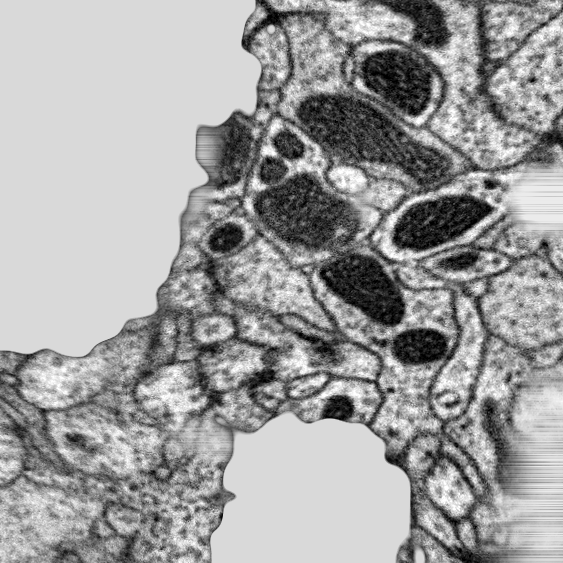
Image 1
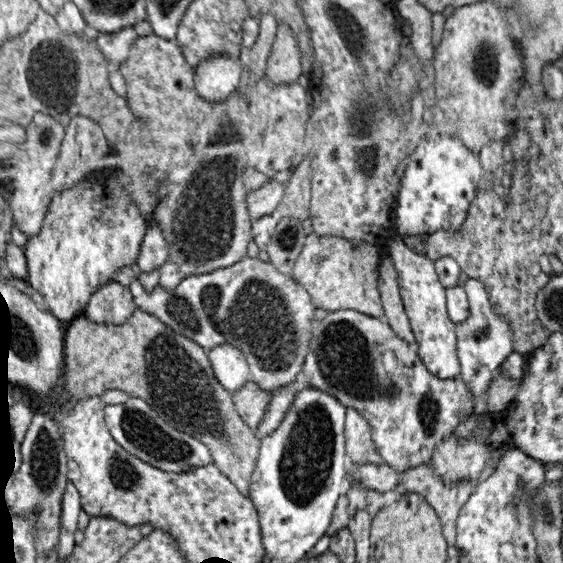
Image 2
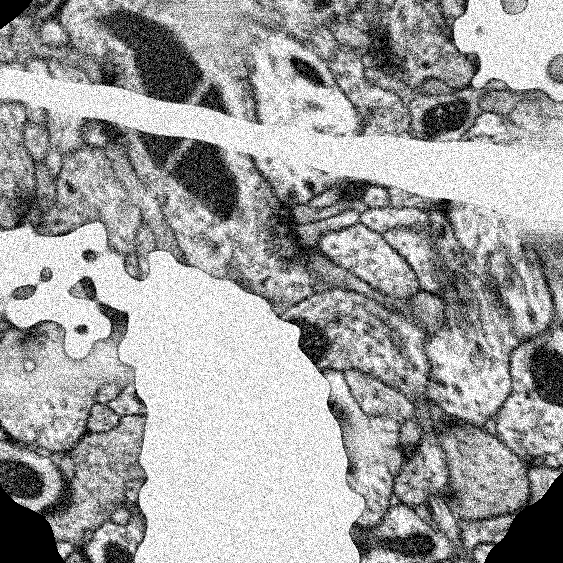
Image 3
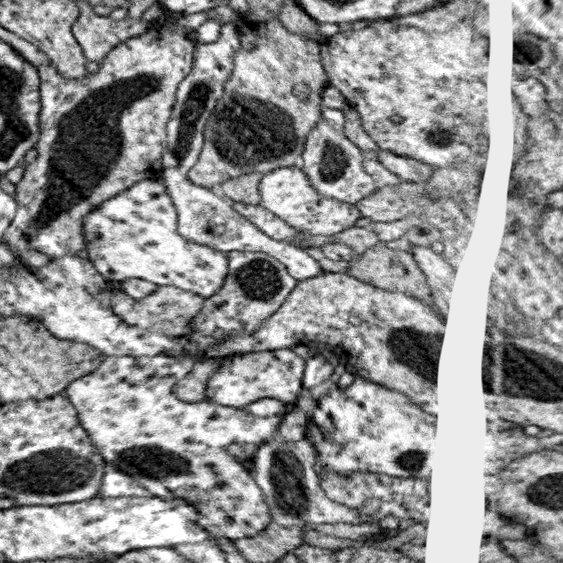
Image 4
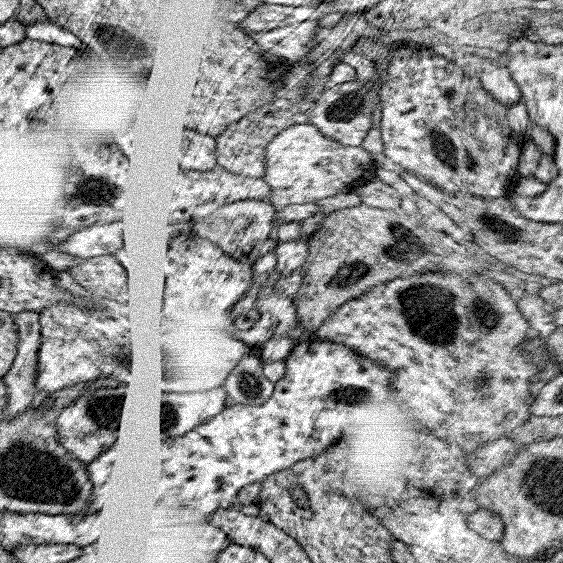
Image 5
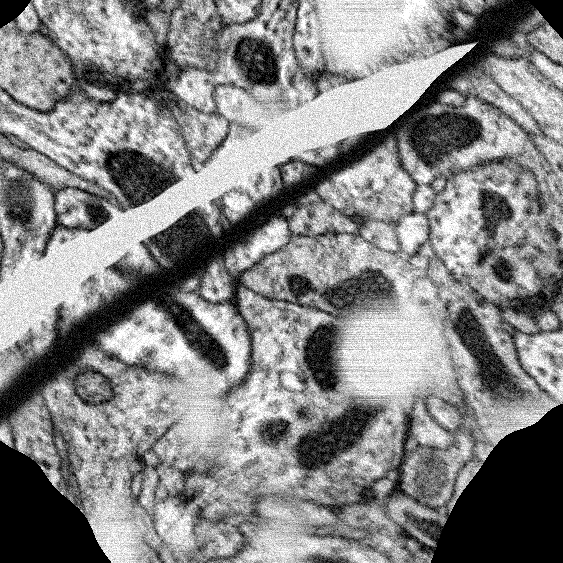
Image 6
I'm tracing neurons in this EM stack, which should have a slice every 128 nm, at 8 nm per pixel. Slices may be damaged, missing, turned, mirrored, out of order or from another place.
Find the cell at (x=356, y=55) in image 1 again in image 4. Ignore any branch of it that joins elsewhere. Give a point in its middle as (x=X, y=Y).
(x=205, y=219)

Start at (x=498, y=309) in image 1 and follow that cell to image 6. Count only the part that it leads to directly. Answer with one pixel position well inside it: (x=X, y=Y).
(x=32, y=71)

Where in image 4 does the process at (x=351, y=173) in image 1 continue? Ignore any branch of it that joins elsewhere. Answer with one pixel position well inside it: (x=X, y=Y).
(x=288, y=193)

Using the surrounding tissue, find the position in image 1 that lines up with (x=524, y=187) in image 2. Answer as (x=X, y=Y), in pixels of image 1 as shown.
(x=196, y=483)

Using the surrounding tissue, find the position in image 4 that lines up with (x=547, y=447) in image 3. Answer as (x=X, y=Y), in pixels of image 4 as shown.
(x=7, y=422)

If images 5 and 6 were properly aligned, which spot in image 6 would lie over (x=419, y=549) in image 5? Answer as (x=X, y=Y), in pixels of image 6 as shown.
(x=148, y=517)

